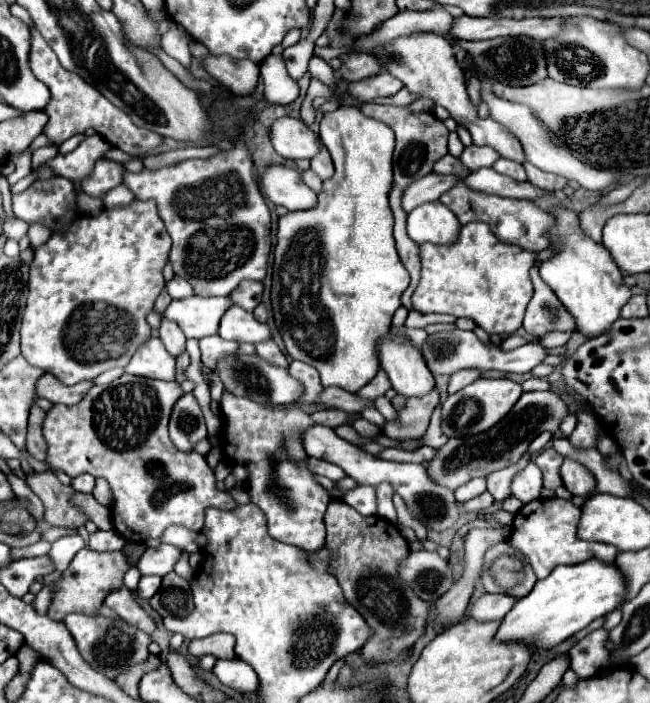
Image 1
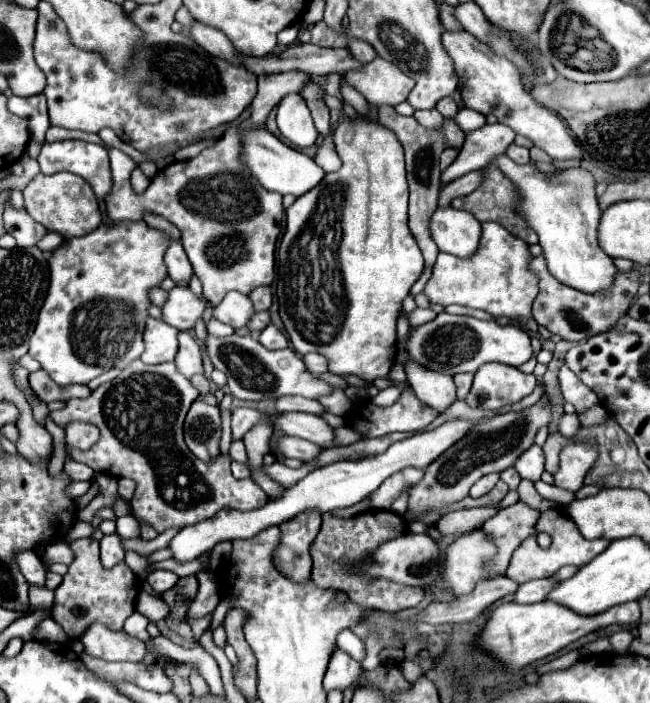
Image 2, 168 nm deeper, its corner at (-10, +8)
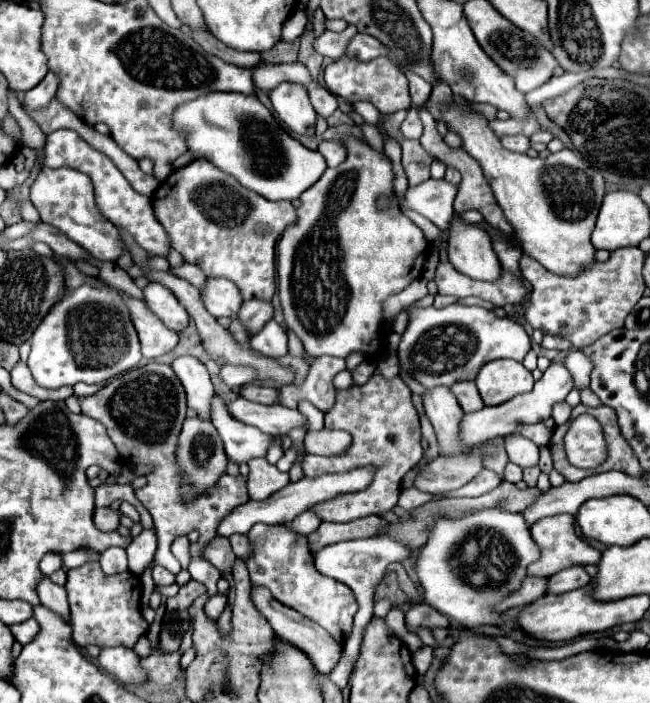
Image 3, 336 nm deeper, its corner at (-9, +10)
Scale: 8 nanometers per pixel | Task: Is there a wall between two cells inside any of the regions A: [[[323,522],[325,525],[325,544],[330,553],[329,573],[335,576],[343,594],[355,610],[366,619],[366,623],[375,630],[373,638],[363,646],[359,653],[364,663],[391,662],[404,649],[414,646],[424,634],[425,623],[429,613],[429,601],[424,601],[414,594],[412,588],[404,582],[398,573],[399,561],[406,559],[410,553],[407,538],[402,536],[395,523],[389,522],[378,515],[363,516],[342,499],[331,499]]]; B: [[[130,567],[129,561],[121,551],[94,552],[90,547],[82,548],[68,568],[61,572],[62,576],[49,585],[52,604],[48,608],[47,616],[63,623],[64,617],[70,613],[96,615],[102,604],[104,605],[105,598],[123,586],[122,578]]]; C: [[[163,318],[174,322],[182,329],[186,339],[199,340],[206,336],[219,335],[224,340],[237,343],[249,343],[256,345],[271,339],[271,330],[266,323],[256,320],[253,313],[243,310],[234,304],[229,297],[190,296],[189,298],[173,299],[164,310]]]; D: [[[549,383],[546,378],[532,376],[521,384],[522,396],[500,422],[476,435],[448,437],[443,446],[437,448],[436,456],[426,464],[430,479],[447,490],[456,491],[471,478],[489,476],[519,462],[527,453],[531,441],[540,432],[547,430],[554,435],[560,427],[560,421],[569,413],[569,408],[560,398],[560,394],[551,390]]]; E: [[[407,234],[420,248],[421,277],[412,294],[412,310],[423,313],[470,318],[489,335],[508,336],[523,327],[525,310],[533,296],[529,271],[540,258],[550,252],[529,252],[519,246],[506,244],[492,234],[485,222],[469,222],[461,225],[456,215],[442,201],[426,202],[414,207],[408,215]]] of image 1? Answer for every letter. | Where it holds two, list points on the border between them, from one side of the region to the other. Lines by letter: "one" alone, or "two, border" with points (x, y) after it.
A: one
B: one
C: two, border (232, 302), (219, 320), (218, 334)
D: two, border (550, 389), (536, 391), (523, 392)
E: two, border (461, 225), (458, 229), (457, 240), (452, 244), (445, 245), (428, 242), (418, 244)

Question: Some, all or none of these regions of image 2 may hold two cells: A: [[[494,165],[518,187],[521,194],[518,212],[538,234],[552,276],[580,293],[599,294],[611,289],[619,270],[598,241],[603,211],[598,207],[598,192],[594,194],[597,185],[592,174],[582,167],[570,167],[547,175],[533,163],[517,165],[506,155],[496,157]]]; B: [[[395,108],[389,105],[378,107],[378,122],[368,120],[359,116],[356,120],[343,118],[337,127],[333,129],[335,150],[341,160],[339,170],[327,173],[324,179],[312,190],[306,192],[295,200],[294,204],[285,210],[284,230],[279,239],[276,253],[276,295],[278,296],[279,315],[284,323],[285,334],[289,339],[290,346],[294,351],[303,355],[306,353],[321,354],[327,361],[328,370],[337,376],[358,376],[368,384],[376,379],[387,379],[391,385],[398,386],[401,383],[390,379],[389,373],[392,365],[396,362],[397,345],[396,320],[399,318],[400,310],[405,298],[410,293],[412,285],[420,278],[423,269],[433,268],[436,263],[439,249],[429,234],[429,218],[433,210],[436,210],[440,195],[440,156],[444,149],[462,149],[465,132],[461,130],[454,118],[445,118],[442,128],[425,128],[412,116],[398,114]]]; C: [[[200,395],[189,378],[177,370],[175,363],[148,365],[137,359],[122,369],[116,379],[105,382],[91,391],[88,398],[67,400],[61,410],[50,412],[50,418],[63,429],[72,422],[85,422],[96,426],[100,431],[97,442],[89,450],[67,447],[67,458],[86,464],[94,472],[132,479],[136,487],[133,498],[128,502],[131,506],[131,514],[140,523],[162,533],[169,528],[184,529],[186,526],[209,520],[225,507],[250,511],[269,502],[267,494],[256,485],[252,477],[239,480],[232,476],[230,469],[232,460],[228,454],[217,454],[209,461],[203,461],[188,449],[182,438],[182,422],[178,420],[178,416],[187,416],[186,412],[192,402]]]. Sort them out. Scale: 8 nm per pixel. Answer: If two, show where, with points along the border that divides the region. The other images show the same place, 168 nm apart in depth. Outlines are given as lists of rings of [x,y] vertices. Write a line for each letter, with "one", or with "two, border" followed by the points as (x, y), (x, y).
A: one
B: two, border (378, 122), (395, 133), (404, 152), (408, 229), (419, 248), (424, 268)
C: one

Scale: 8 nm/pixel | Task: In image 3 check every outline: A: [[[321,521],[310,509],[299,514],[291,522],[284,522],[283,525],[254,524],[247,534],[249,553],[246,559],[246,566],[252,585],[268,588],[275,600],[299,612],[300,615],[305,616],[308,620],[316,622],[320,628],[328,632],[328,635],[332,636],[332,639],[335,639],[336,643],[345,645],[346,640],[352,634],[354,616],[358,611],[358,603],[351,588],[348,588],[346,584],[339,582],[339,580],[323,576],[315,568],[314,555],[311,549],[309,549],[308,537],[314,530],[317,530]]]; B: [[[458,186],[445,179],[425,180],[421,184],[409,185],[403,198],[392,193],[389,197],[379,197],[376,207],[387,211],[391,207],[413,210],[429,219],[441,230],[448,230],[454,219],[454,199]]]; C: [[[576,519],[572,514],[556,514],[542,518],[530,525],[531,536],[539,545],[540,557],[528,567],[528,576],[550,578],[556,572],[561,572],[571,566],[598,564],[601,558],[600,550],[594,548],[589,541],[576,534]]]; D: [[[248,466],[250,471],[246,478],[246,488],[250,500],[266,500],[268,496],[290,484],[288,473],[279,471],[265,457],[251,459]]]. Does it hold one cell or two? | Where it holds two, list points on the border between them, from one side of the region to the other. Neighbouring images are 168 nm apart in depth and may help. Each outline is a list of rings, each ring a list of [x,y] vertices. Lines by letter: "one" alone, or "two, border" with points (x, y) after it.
A: two, border (282, 525), (299, 534), (308, 536)
B: one
C: one
D: one

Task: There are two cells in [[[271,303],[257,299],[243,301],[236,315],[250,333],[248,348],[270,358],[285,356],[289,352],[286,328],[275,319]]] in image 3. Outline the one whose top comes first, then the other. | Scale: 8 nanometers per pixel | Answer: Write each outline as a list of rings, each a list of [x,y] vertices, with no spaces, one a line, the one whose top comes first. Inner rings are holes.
[[[257,299],[243,301],[236,317],[247,329],[247,333],[250,333],[250,337],[258,334],[267,321],[275,318],[274,307],[271,303]]]
[[[274,318],[267,321],[258,334],[250,337],[248,348],[265,357],[285,356],[289,352],[287,337],[285,326]]]

